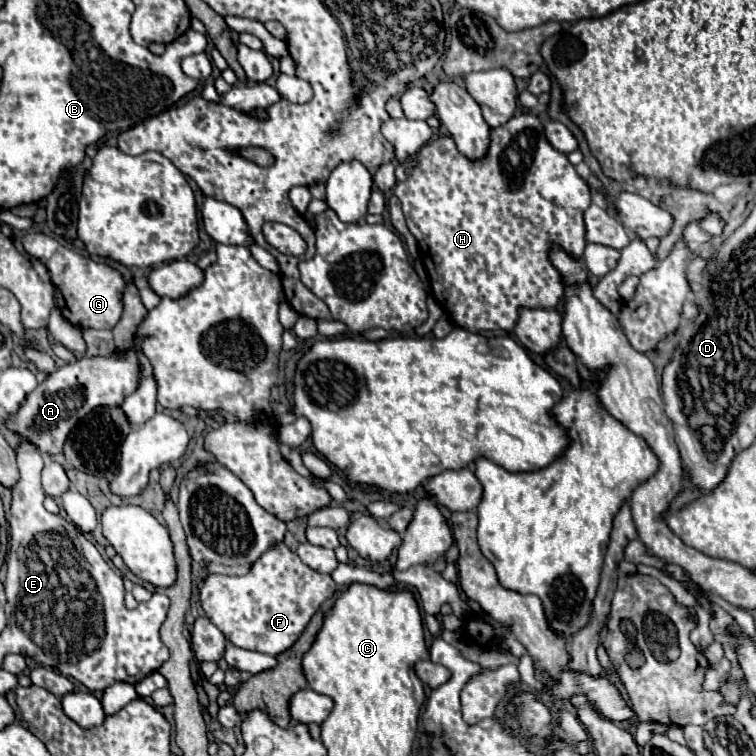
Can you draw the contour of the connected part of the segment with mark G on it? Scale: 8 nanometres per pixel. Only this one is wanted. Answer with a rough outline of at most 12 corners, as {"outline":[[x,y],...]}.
{"outline":[[44,233],[26,253],[50,271],[56,307],[82,329],[112,329],[126,281]]}

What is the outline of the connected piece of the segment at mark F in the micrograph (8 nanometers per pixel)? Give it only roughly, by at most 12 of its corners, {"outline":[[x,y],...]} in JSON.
{"outline":[[282,543],[242,577],[208,577],[226,641],[276,657],[336,583]]}

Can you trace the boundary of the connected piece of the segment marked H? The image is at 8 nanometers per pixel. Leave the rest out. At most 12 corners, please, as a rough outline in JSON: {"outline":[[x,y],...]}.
{"outline":[[530,113],[450,135],[396,183],[460,329],[554,309],[586,183]]}

